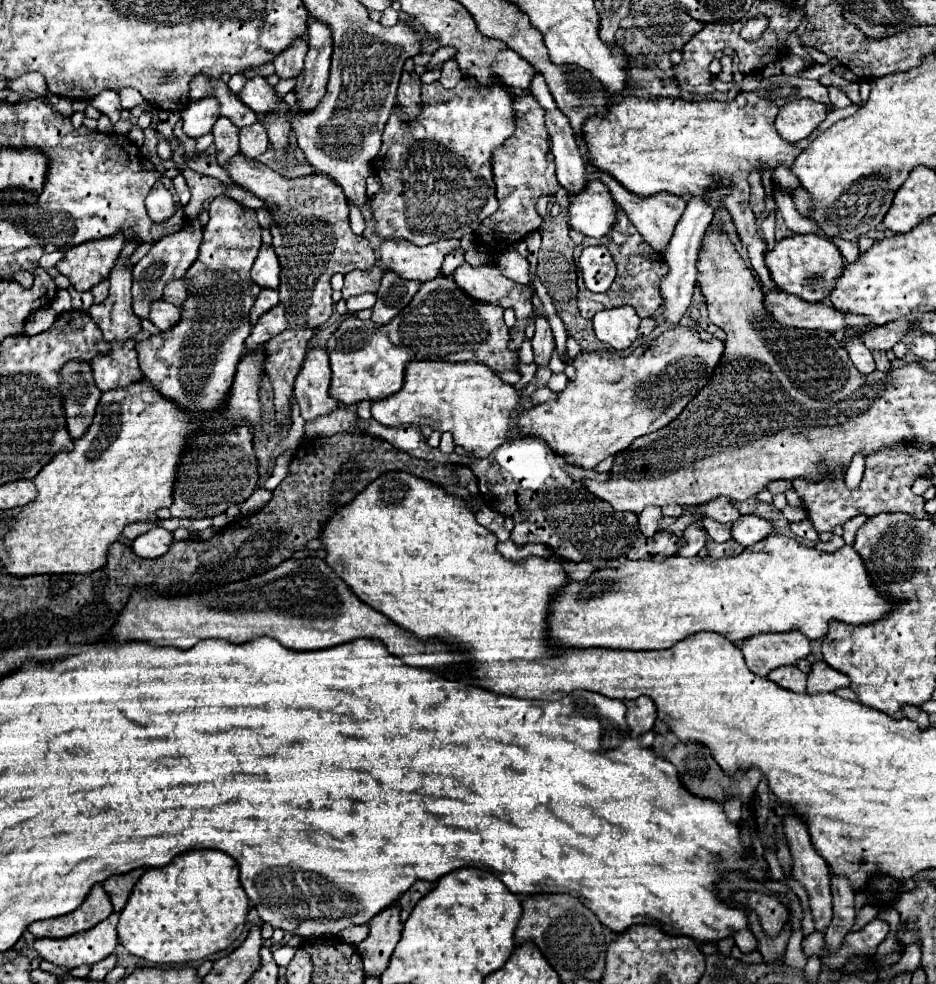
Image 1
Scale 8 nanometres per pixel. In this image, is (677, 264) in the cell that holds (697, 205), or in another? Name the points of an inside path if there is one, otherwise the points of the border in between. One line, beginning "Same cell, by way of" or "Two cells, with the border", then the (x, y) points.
Same cell, by way of (683, 235)

